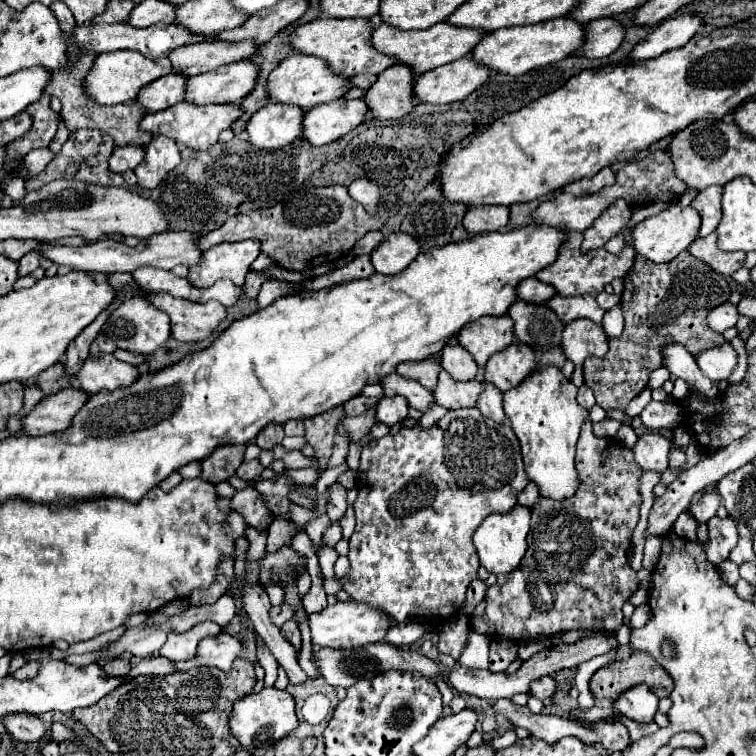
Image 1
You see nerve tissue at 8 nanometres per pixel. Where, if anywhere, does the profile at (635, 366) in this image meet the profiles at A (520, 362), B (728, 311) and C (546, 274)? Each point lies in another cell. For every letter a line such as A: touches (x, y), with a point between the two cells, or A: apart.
A: apart
B: touches (707, 316)
C: touches (631, 267)

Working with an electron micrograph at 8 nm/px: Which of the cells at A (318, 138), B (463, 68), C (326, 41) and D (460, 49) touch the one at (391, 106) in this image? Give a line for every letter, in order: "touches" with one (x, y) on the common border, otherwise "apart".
A: touches (365, 105)
B: touches (411, 89)
C: touches (385, 68)
D: touches (407, 67)

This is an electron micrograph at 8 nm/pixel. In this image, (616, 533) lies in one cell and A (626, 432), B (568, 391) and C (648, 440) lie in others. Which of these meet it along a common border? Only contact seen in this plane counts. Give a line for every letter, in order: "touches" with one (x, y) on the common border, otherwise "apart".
A: touches (623, 445)
B: touches (574, 466)
C: touches (635, 460)

